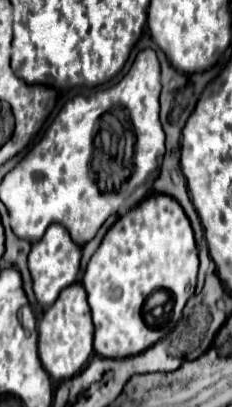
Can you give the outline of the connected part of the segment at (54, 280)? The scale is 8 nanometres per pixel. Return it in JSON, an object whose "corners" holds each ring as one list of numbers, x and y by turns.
{"corners":[[57,223,51,225,45,231,43,239,33,243,31,253,29,253,29,271,31,271,33,291,35,291,39,305,49,307,51,303,55,303,55,299,65,287,75,283,77,273,79,273,79,261,81,261,81,247,73,243,73,239,69,237,63,225,57,225]]}

